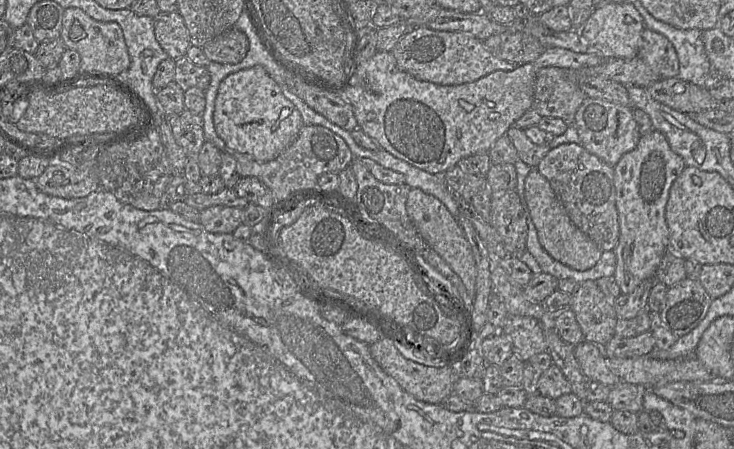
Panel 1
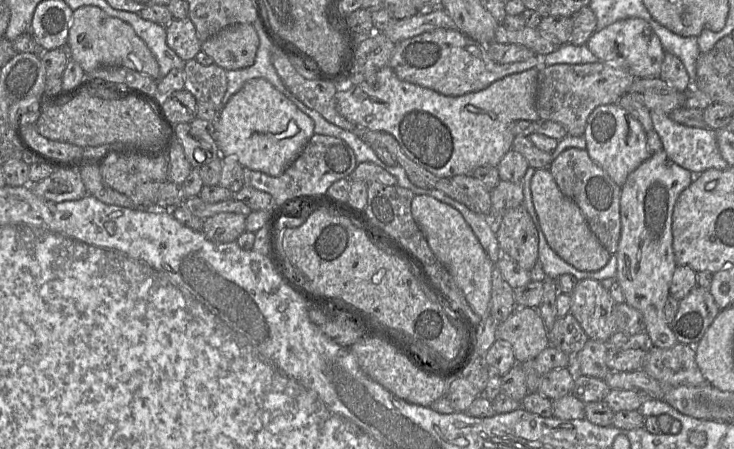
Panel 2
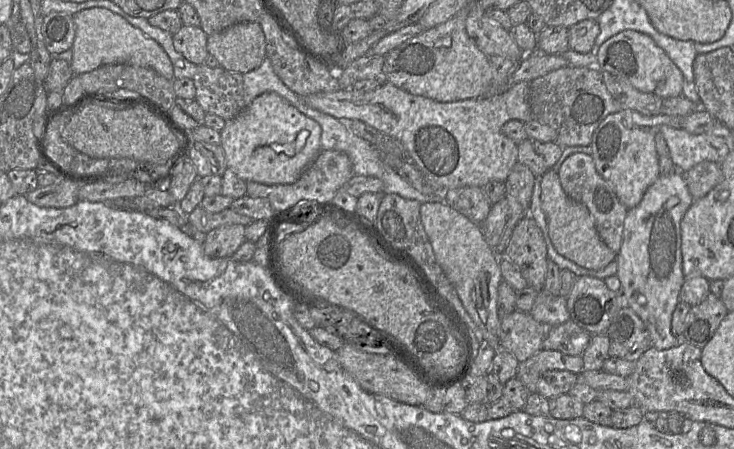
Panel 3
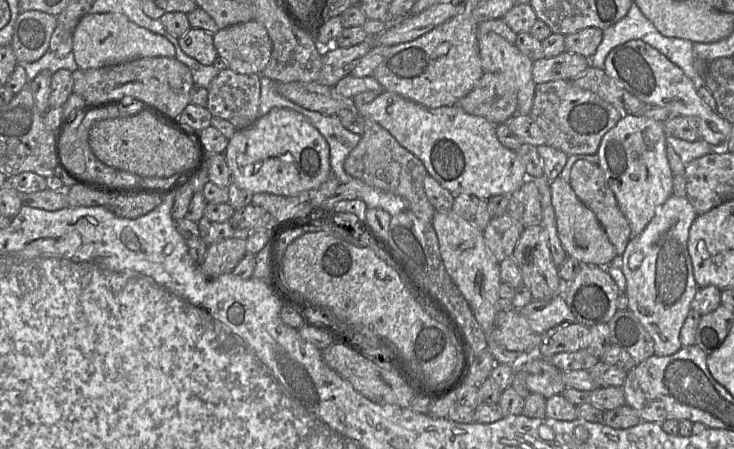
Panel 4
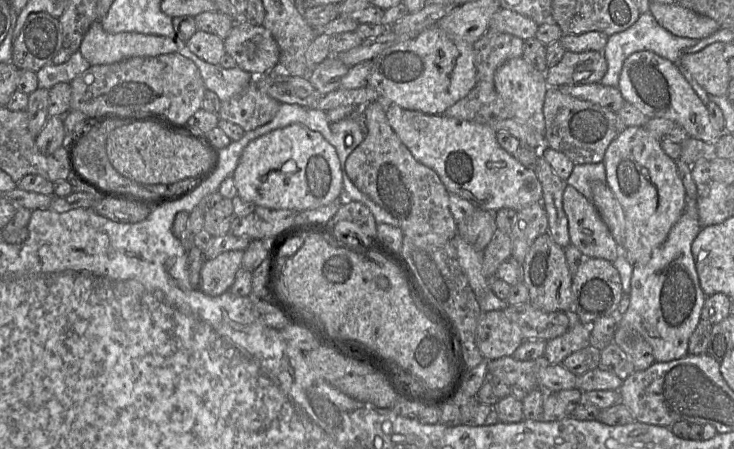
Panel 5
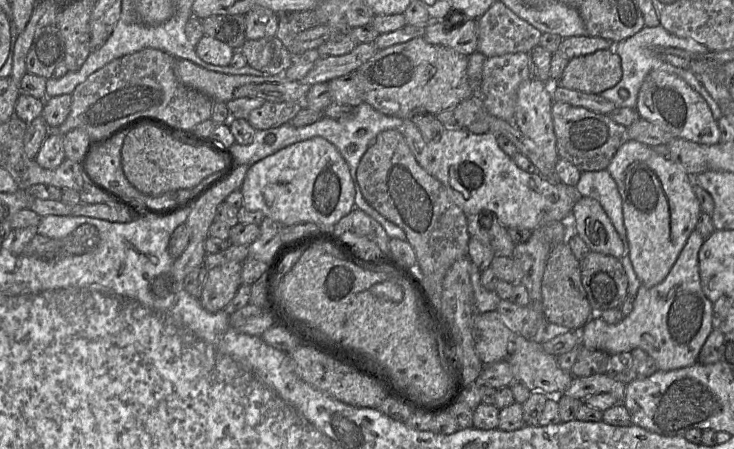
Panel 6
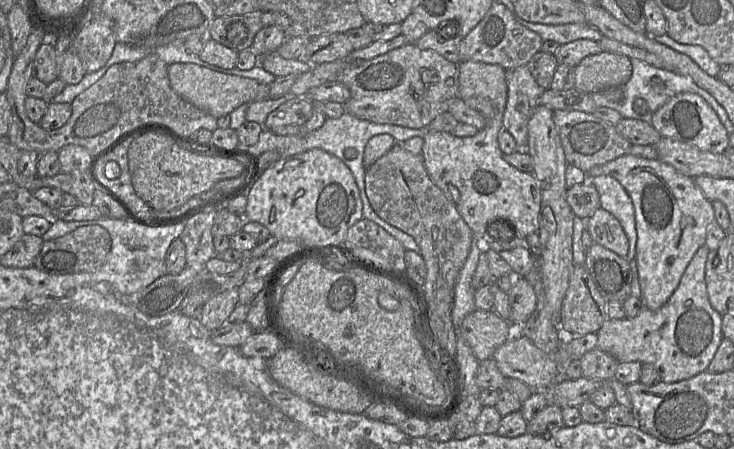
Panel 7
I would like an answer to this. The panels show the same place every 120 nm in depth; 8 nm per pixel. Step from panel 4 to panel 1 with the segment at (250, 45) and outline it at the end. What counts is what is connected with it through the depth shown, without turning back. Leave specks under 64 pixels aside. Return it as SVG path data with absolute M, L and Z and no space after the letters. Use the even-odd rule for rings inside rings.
M235 28L224 31L202 47L209 61L222 64L234 64L242 61L248 48L247 36Z

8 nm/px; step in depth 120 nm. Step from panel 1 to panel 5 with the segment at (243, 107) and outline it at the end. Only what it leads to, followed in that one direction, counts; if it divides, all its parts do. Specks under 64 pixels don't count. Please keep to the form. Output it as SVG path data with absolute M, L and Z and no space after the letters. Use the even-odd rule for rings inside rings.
M302 124L273 130L249 142L232 177L240 198L271 209L315 209L330 204L343 192L336 149L322 134Z

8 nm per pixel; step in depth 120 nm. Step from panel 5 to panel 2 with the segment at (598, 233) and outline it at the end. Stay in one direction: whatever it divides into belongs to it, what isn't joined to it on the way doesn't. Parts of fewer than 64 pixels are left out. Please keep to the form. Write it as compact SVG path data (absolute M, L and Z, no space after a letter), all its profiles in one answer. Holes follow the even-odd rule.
M548 168L535 170L530 188L539 224L550 248L579 271L595 272L605 267L611 254L590 230L578 205L561 192Z

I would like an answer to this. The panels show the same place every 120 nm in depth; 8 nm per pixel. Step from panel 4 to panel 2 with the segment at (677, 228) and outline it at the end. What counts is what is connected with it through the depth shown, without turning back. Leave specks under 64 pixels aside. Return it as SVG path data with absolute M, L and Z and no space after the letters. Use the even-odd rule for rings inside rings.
M661 150L652 154L631 172L621 187L621 236L616 252L616 280L622 288L625 302L641 312L646 327L645 331L650 337L652 346L662 349L671 348L678 343L675 334L666 323L663 310L665 302L670 296L670 283L677 266L672 246L672 214L679 195L691 184L694 177L693 173L673 162L668 158L666 152Z

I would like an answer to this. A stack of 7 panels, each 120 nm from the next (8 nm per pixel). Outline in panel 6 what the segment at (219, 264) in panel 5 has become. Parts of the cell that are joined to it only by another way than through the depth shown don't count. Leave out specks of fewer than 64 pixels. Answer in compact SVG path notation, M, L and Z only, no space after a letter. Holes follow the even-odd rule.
M228 262L207 271L200 303L209 312L226 307L241 285L241 263Z

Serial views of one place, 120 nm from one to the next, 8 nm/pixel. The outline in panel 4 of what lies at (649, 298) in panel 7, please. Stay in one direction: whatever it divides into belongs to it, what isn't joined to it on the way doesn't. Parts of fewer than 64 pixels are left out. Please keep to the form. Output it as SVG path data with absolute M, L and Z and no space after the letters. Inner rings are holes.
M627 114L603 136L599 145L599 167L628 220L631 238L645 229L656 209L673 194L674 175L667 159L665 139L662 122L640 114Z

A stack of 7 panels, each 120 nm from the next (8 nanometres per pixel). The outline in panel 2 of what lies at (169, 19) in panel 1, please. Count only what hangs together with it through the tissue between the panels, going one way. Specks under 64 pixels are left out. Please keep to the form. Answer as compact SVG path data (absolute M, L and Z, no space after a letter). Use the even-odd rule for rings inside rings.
M189 18L172 20L166 27L166 43L184 61L194 59L201 49L201 41Z

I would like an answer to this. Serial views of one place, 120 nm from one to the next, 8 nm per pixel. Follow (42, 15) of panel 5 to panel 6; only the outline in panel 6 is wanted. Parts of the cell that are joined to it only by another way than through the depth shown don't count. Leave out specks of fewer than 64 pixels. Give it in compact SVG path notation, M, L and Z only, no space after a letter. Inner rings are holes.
M57 24L37 28L26 56L26 70L46 79L65 58L65 43Z

